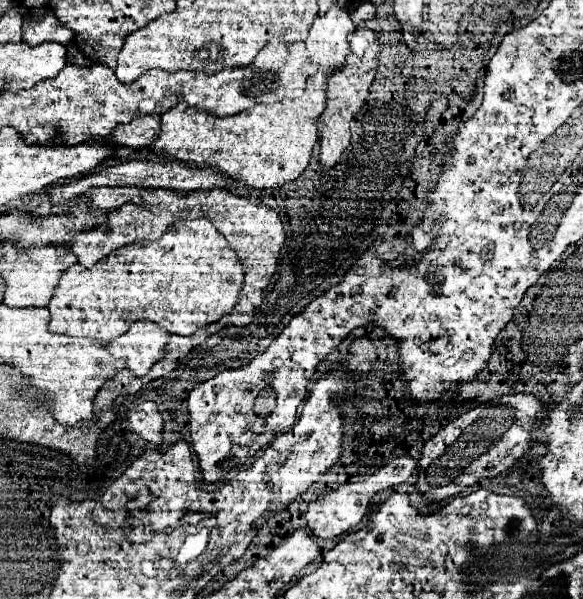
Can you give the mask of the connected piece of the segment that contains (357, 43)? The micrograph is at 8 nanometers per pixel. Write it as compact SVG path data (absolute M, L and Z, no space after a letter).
M355 28L349 34L349 46L351 46L351 52L345 58L345 64L337 70L331 70L327 76L327 82L329 82L327 106L325 106L325 112L321 114L321 118L317 120L319 146L321 146L319 158L323 164L323 170L329 170L331 166L335 166L341 160L341 154L345 152L345 148L349 146L349 140L351 140L349 122L365 104L365 98L369 94L369 86L371 86L373 76L377 72L379 46L377 46L375 34L369 28Z

